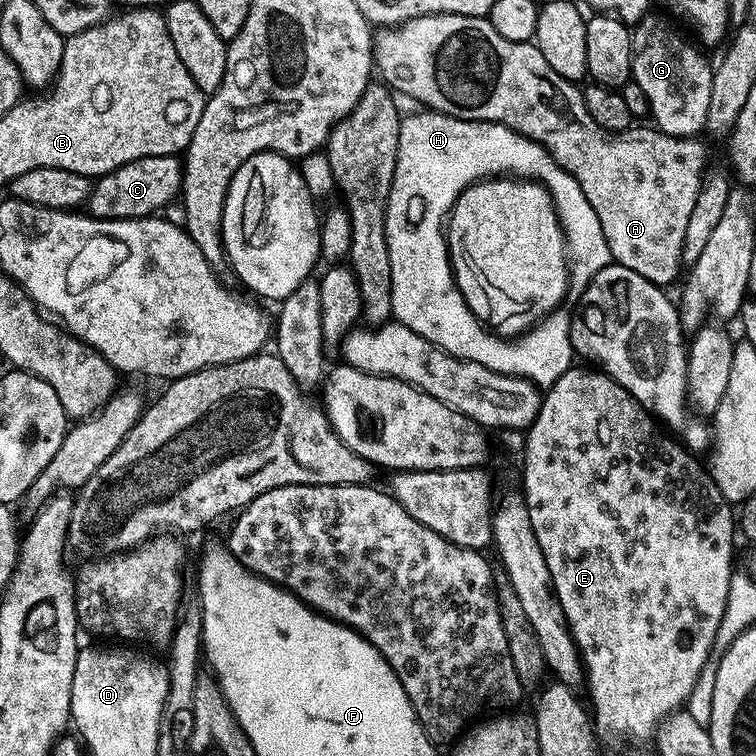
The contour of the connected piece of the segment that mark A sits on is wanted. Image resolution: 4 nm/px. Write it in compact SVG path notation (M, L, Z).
M434 14L419 16L404 24L381 27L372 42L372 59L379 79L393 93L401 92L417 100L420 103L417 105L425 109L454 118L510 126L510 130L542 145L554 162L558 162L558 166L562 166L562 170L569 172L578 186L582 186L582 194L586 194L590 206L594 206L594 214L598 214L598 222L602 222L602 234L606 234L615 263L661 286L668 286L679 274L686 222L690 222L690 210L694 210L706 172L704 159L708 152L704 149L703 139L667 136L652 126L633 126L624 132L602 130L602 126L598 126L586 111L583 91L573 81L556 73L550 62L542 58L542 50L538 50L535 43L511 44L482 16Z

